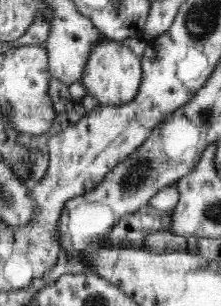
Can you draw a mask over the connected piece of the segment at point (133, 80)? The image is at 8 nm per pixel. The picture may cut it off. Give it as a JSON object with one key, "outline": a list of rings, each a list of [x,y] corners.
{"outline":[[[133,36],[124,42],[109,39],[97,42],[91,48],[89,60],[85,64],[83,76],[79,82],[83,84],[87,94],[95,97],[99,104],[119,107],[130,103],[138,95],[142,83],[142,60],[148,42],[142,36]]]}

